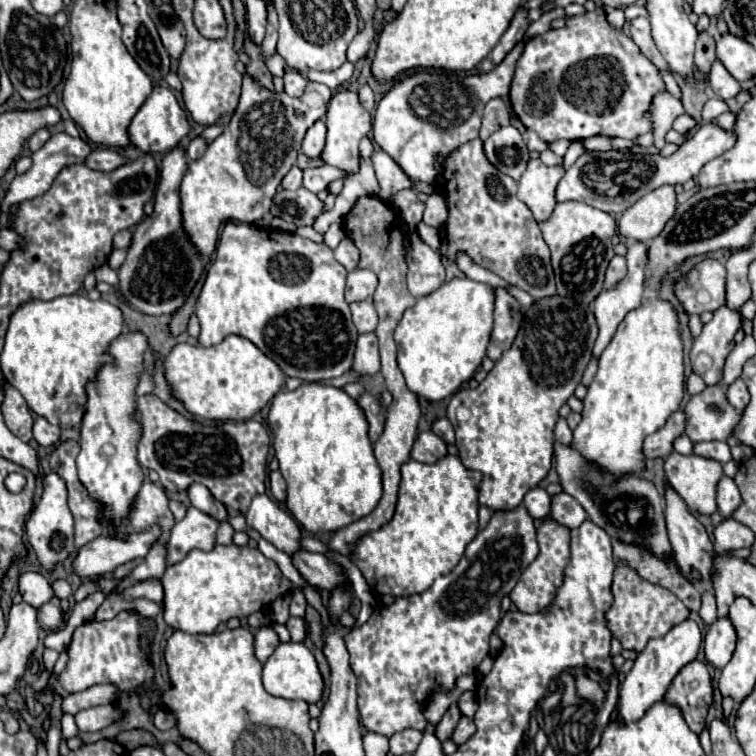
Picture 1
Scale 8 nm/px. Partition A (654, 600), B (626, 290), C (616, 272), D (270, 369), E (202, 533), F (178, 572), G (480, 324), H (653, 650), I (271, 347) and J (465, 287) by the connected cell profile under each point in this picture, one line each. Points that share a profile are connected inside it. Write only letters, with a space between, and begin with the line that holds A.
A
B
C
D
E
F
G J
H
I

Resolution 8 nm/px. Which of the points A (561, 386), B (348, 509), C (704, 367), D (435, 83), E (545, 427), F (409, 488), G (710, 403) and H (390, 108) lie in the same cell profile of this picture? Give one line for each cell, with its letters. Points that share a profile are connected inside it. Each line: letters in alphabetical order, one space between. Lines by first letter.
A E
B
C
D H
F
G

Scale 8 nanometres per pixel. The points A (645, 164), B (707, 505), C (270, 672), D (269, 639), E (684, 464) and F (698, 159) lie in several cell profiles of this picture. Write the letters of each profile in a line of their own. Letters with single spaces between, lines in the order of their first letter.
A F
B E
C
D

